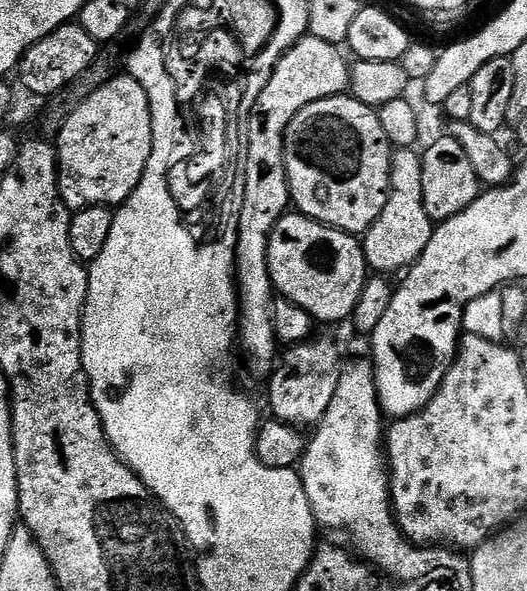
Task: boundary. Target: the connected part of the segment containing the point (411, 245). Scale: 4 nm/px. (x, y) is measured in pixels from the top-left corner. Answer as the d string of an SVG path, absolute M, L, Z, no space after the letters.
M413 148L394 149L387 204L383 204L379 220L375 220L375 224L371 224L371 228L363 235L366 267L381 276L393 276L396 270L408 271L409 267L417 263L419 256L423 256L427 244L431 244L434 229L433 218L427 216L427 208L423 208L421 154Z

